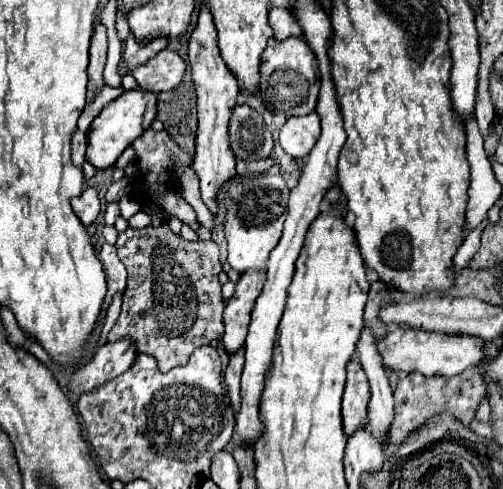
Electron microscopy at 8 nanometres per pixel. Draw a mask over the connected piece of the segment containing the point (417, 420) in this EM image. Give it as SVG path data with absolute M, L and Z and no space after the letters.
M470 367L464 373L454 375L454 377L442 377L442 375L424 377L422 373L416 373L416 371L402 375L394 389L396 405L394 405L394 419L392 419L390 431L388 431L390 441L400 445L408 437L408 433L412 433L422 423L426 423L428 419L432 419L444 411L452 413L462 423L470 423L474 417L476 405L480 403L480 397L484 397L484 381L480 381L476 367Z

